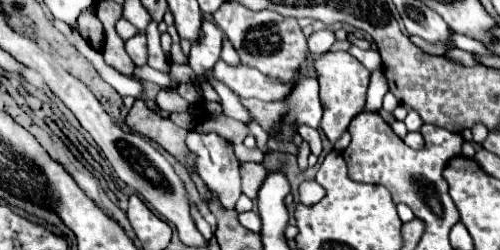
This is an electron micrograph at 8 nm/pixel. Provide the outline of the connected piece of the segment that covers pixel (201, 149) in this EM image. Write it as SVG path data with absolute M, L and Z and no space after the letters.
M195 129L189 131L185 145L191 153L197 155L197 161L195 161L197 173L205 181L205 185L219 197L219 201L225 209L235 209L235 203L241 195L241 177L239 177L239 161L233 153L233 145L213 131L211 133L199 133Z

